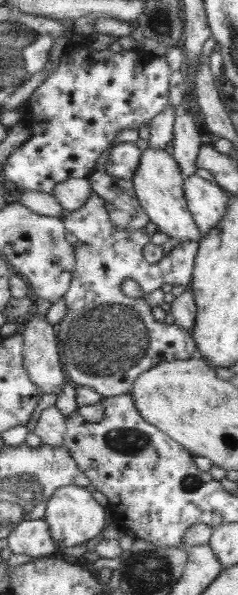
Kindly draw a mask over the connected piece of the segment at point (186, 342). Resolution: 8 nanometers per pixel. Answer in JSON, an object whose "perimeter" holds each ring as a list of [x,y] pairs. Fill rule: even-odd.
{"perimeter":[[[98,193],[92,195],[84,208],[74,212],[67,212],[65,217],[67,228],[78,238],[77,268],[74,272],[73,284],[65,295],[68,314],[58,325],[58,333],[62,347],[62,359],[67,369],[68,377],[76,386],[88,386],[97,389],[105,397],[116,397],[134,393],[134,383],[140,379],[142,373],[154,369],[162,361],[176,361],[192,359],[198,356],[198,343],[184,327],[174,324],[160,323],[154,317],[152,305],[146,297],[128,297],[122,291],[122,283],[126,279],[134,279],[140,283],[144,292],[152,293],[166,283],[170,285],[192,286],[194,281],[197,257],[201,248],[198,241],[186,241],[178,244],[171,252],[165,253],[164,258],[157,263],[150,263],[144,257],[144,247],[152,243],[153,235],[145,229],[138,231],[124,231],[120,229],[114,219],[110,218],[107,202]]]}

